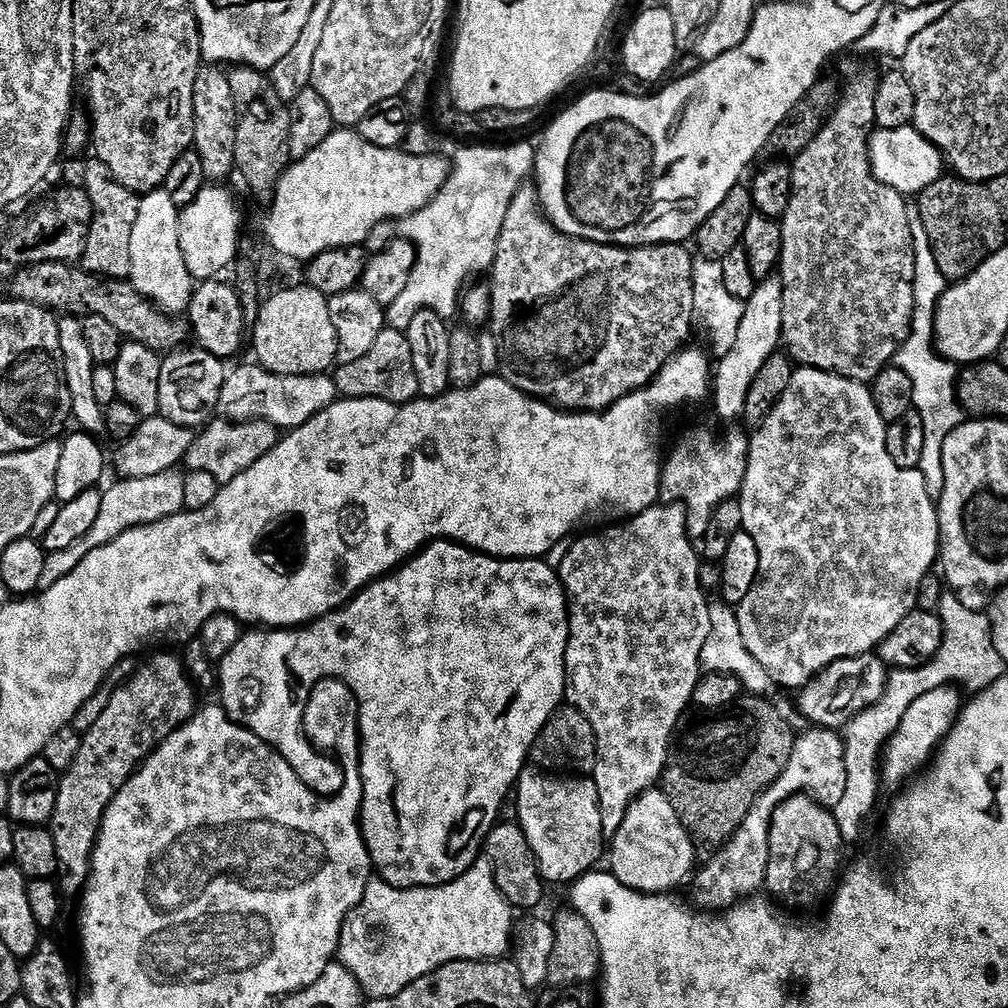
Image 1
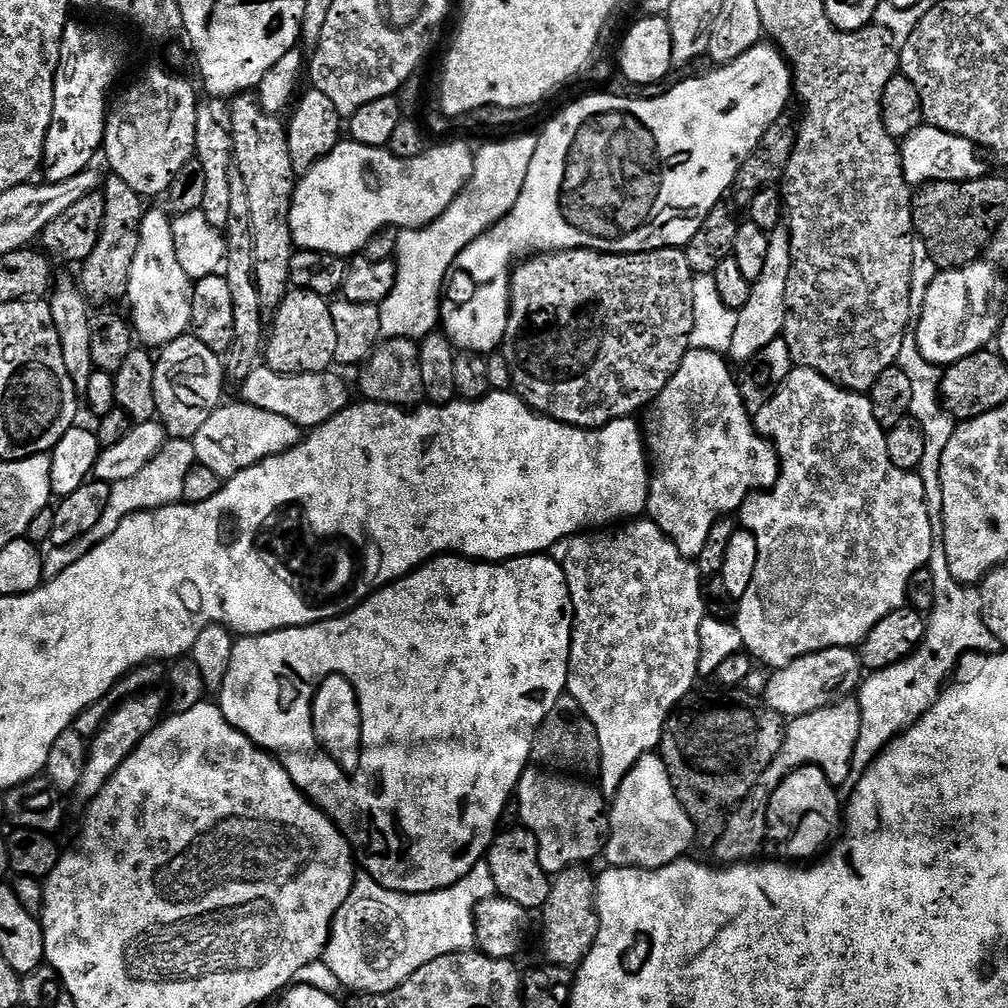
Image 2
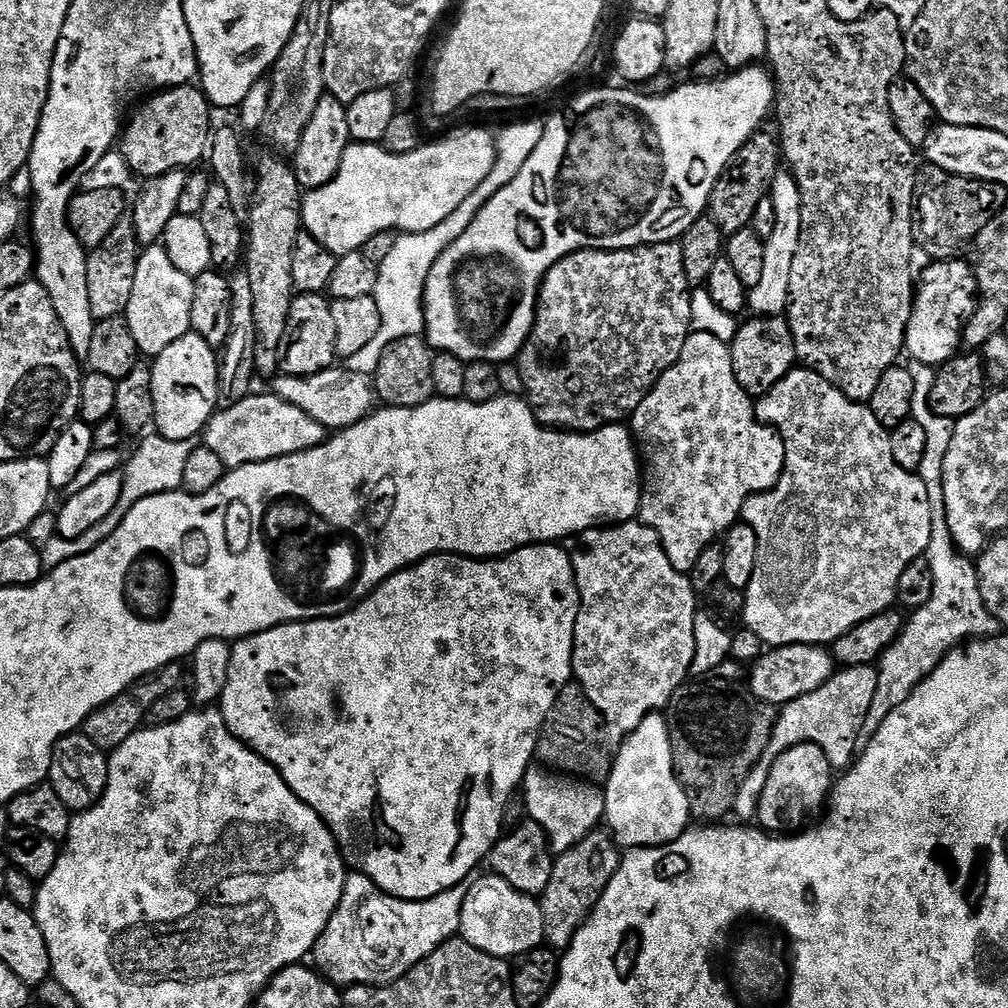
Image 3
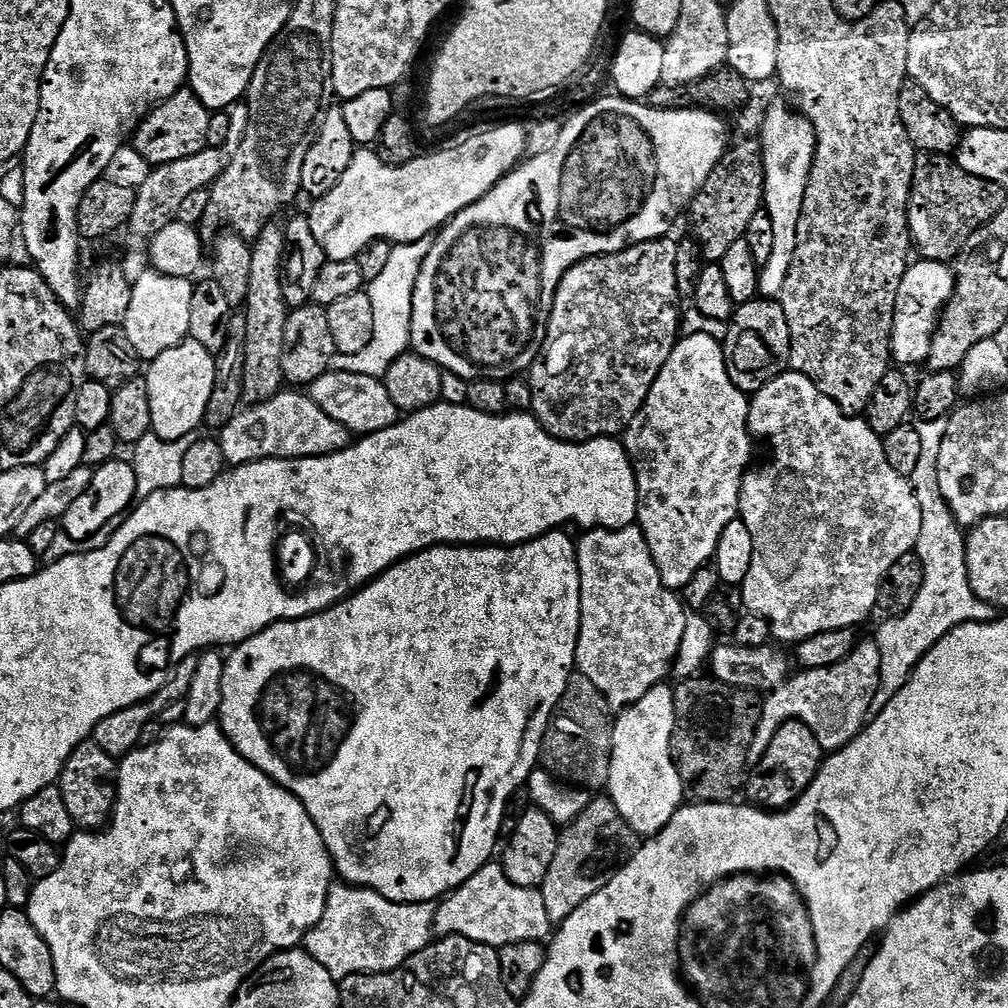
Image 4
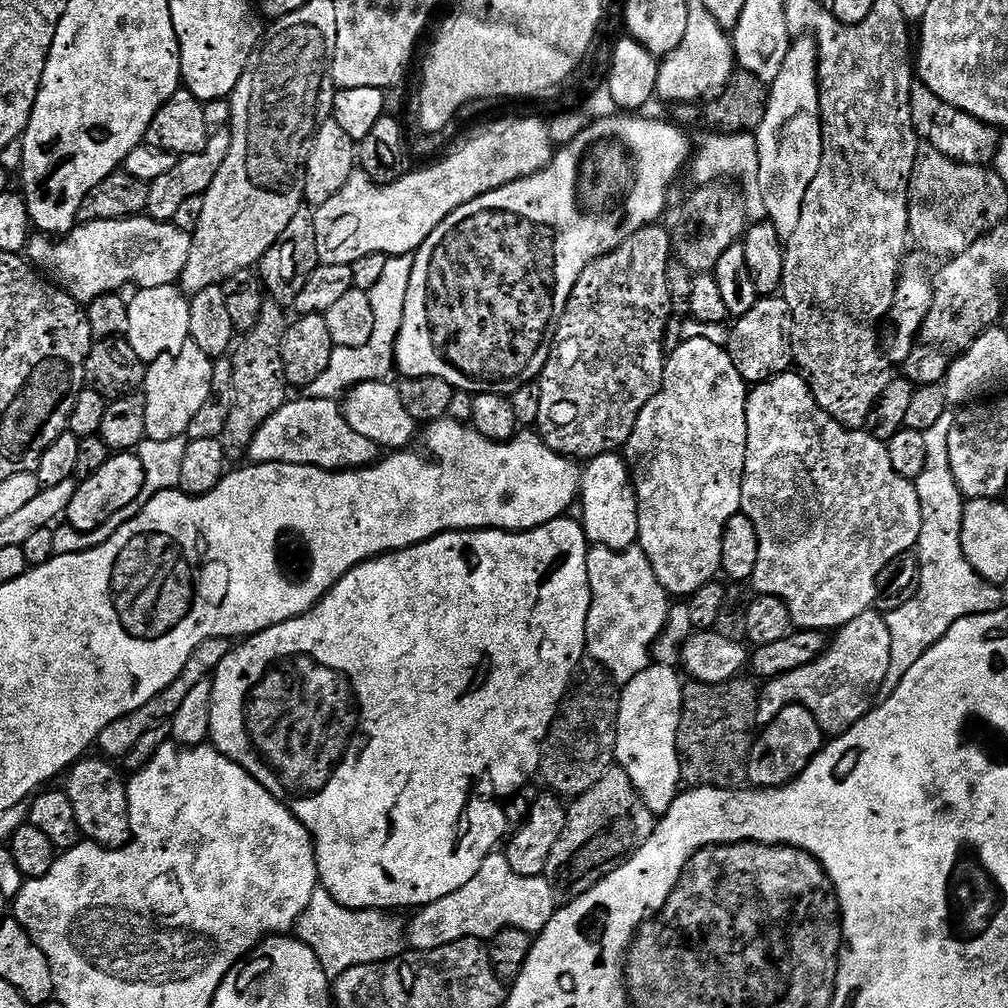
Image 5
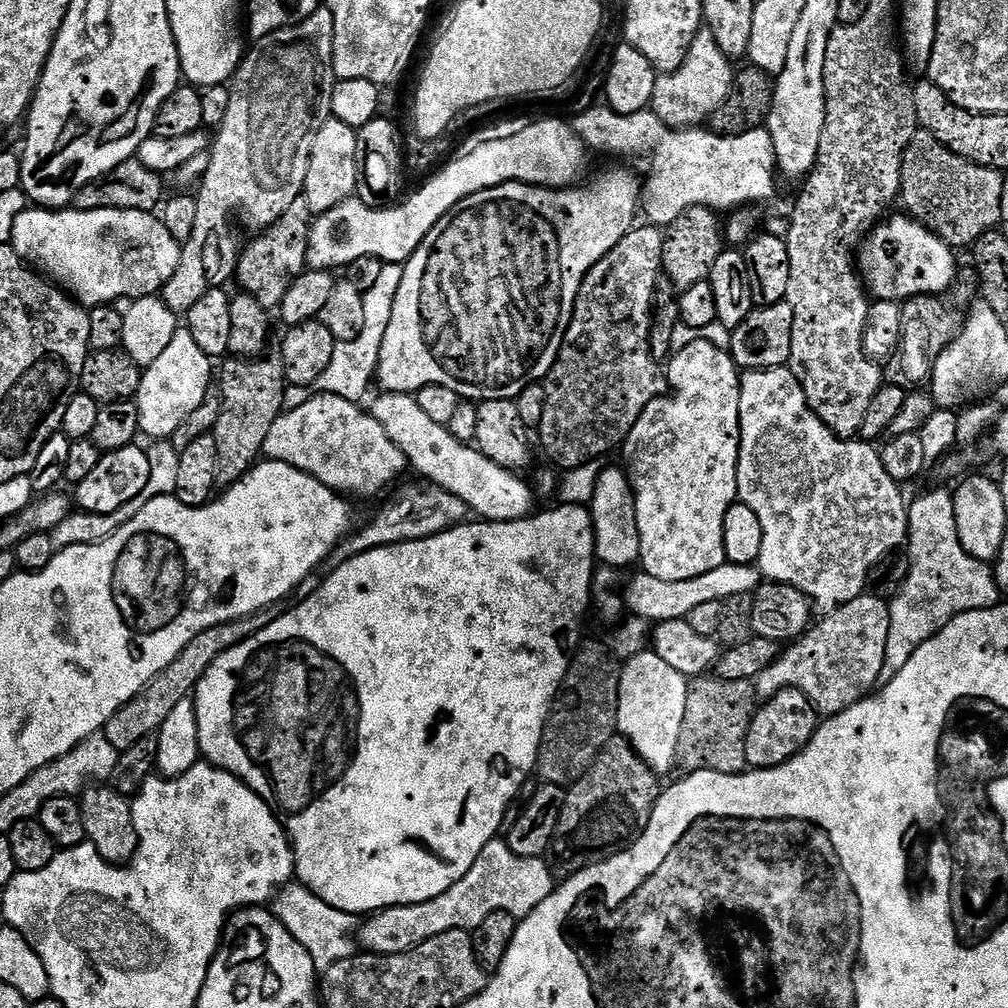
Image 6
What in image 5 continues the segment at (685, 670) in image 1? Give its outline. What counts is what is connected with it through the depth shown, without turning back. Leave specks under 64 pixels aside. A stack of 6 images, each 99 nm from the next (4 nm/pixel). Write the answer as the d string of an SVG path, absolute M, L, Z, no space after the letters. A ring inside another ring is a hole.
M592 546L588 549L586 558L586 574L590 582L590 614L586 614L587 655L597 660L617 685L625 686L650 665L652 647L655 640L663 633L667 625L670 597L660 585L654 574L654 566L650 566L650 558L639 546L614 550Z

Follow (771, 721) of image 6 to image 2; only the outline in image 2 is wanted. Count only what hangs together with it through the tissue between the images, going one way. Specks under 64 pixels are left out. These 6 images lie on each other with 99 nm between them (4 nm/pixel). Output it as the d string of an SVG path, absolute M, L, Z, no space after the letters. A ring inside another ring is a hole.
M817 764L795 768L778 782L778 790L770 794L768 810L762 820L768 826L767 839L776 843L775 855L781 861L815 861L837 839L842 828L842 796L840 800L836 792L839 792L837 785L828 781Z

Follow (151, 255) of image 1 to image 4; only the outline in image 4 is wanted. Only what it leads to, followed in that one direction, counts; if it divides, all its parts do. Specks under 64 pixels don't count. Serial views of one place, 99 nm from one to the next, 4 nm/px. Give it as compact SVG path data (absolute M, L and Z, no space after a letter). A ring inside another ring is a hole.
M155 270L142 274L142 278L133 283L130 311L126 313L122 327L141 361L154 361L158 354L166 354L166 350L189 339L190 298L193 287L191 279L174 278Z

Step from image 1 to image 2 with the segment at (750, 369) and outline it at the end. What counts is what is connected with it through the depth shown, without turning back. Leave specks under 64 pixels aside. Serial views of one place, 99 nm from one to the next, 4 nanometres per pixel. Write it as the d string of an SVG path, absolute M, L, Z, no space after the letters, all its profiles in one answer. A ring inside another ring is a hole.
M781 226L769 235L770 251L766 254L766 263L762 275L752 281L750 298L746 306L737 311L737 326L733 342L727 355L737 365L743 366L762 350L762 346L770 346L770 342L781 339L784 330L784 307L786 306L786 282L790 278L792 265L792 243L788 237L787 227Z

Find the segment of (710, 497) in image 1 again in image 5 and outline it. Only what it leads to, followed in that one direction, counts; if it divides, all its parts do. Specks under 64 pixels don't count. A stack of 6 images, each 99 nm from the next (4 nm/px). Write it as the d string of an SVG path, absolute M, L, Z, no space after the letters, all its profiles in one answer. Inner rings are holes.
M696 337L693 340L681 339L676 349L667 353L664 362L664 381L658 390L658 394L654 394L654 398L650 398L650 402L646 402L646 406L642 410L642 414L638 414L638 422L634 426L634 430L630 434L628 443L622 449L622 455L627 463L629 472L632 473L632 484L636 488L636 505L638 506L638 534L640 535L638 546L646 554L646 558L650 558L650 566L654 566L654 574L658 578L658 582L668 592L672 598L687 598L696 593L702 586L713 583L717 579L718 573L721 571L720 559L722 558L722 538L726 526L730 522L730 518L740 512L740 503L742 502L742 478L744 477L744 467L746 466L746 402L748 401L749 385L745 384L742 374L738 374L738 370L734 370L734 362L730 358L727 347L715 345L705 337Z

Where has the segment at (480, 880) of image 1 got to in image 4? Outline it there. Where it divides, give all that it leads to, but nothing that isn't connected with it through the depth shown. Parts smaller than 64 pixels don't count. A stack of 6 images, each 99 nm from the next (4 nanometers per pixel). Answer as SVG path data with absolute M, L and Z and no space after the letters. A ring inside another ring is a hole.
M336 882L328 892L322 918L304 936L302 947L322 962L337 982L363 972L395 972L402 962L432 943L436 910L432 902L395 904L368 888Z

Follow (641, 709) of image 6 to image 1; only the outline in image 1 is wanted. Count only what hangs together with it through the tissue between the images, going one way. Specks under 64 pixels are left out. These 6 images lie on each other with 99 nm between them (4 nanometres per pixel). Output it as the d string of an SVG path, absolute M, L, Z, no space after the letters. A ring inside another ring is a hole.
M649 789L643 793L627 810L626 818L623 819L622 826L611 837L610 851L607 853L612 875L618 878L627 888L632 888L635 892L645 894L668 894L676 888L684 879L691 877L694 872L692 863L696 860L696 848L692 835L688 833L683 822L678 818L677 811L673 804L669 802L668 795L661 789Z

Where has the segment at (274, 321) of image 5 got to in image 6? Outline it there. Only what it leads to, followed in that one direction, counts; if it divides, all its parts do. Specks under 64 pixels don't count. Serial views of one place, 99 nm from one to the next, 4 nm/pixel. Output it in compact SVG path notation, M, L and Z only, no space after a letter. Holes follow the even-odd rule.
M268 354L251 362L232 358L228 362L228 372L232 376L219 381L224 399L222 414L218 414L216 427L210 433L218 446L216 483L220 486L237 484L264 456L270 426L274 426L281 412L285 411L284 391L290 386L279 355Z

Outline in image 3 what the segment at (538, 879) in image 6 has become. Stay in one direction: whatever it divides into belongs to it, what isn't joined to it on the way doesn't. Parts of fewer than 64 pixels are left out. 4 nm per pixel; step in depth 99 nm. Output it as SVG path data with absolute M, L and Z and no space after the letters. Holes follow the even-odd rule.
M487 875L468 884L460 915L459 935L462 939L486 954L501 958L519 958L541 947L545 939L539 899L514 890L510 882L498 875Z

